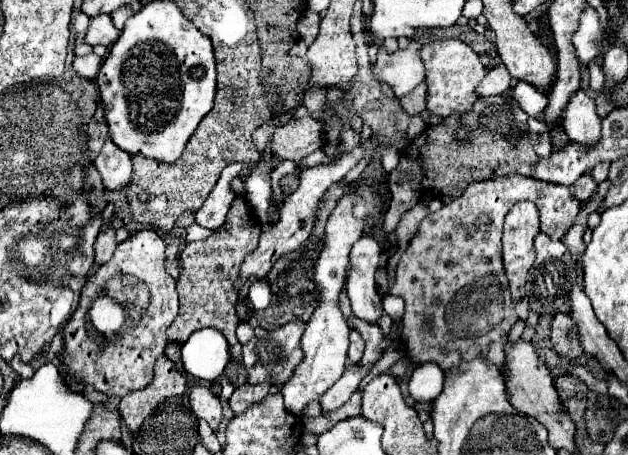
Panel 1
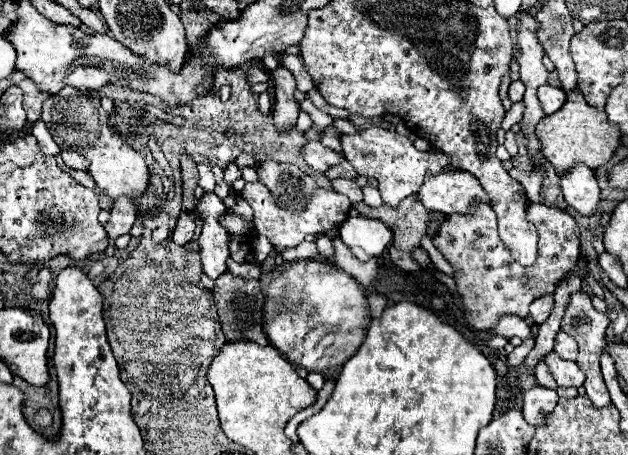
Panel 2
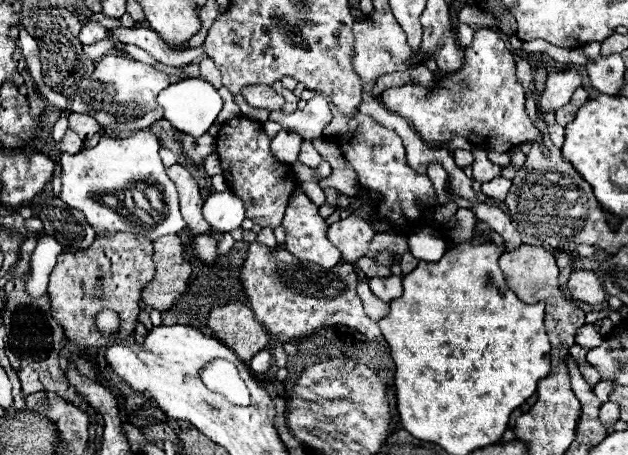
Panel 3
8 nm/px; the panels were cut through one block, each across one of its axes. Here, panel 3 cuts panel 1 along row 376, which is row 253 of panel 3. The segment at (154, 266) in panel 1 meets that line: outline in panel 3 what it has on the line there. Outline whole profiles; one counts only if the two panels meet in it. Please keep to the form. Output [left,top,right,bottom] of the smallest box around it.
[48,234,154,348]

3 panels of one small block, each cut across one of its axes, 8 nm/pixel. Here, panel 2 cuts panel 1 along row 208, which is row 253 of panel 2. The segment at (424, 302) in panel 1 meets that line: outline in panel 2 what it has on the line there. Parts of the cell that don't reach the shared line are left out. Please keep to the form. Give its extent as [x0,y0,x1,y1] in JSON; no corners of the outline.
[432,202,580,330]

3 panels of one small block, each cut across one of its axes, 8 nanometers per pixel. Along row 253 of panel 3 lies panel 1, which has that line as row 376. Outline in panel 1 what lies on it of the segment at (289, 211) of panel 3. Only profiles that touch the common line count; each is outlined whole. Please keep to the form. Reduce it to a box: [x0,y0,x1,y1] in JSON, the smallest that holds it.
[282,192,366,416]

